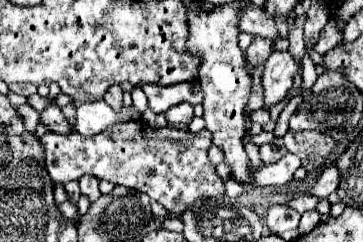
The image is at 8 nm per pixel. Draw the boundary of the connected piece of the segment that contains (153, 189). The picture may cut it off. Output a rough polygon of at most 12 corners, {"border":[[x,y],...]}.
{"border":[[119,123],[45,133],[53,183],[89,173],[175,217],[225,197],[211,135]]}

